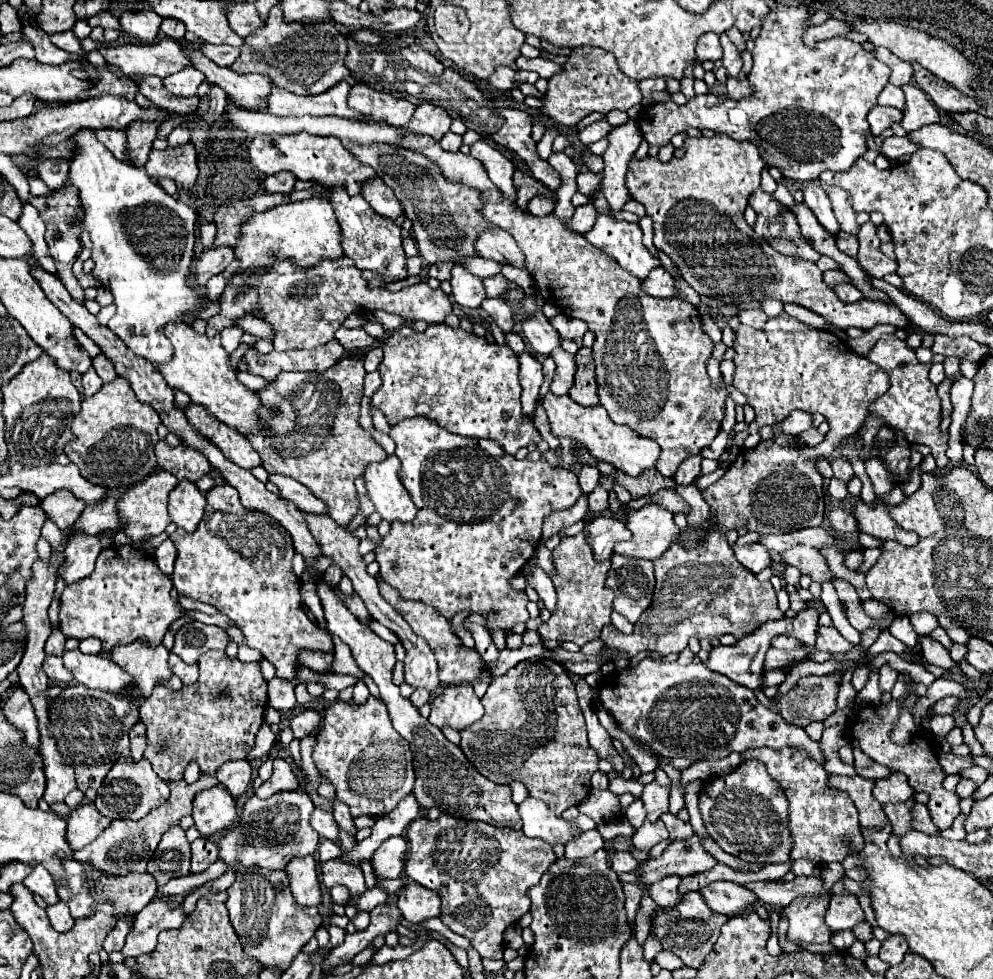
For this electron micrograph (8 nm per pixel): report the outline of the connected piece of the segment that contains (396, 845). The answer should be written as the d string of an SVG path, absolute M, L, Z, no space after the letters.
M392 836L380 844L380 848L372 854L374 874L382 880L398 878L404 870L406 860L406 840L402 836Z

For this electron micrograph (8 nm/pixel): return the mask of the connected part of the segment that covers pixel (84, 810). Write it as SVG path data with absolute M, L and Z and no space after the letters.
M92 802L82 804L76 810L72 810L70 816L66 818L66 822L68 822L66 842L72 850L80 850L80 848L88 846L110 824L110 820L106 820L104 816L98 814L98 810L94 808Z

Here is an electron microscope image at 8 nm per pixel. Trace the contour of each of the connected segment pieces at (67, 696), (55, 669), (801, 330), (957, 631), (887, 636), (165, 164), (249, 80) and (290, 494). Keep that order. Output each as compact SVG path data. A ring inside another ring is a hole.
M82 684L66 686L60 696L50 702L50 732L56 738L64 760L76 770L78 790L98 790L112 764L120 758L118 750L126 750L128 732L138 722L136 702L136 698L90 690Z
M48 656L48 658L44 660L44 672L46 672L46 676L48 676L50 680L60 682L60 684L70 684L70 682L74 680L74 676L64 668L62 660L56 658L56 656Z
M784 311L761 329L740 324L734 332L732 348L736 352L732 358L736 364L734 388L748 398L756 412L744 448L754 448L760 442L758 430L762 426L774 426L792 410L804 410L808 414L820 412L830 424L830 432L826 434L826 444L807 447L802 454L808 459L826 458L834 452L836 442L856 434L868 418L868 406L890 388L888 374L868 358L848 350L836 334L814 330Z
M946 614L936 616L936 620L938 620L938 626L940 626L940 628L944 628L944 632L950 636L950 640L952 640L952 642L966 644L966 640L970 638L970 636L968 636L968 632L966 632L962 626L958 626L952 618L948 618Z
M888 629L880 632L876 642L869 648L866 655L872 658L885 651L894 652L907 661L911 661L914 655L912 652L908 652L906 646L894 638Z
M188 142L178 148L166 148L162 152L152 150L144 168L150 178L170 178L180 188L188 190L194 186L198 176L194 146Z
M186 46L186 58L190 60L190 66L206 76L208 82L218 84L226 92L230 104L252 112L264 112L268 108L268 96L274 88L274 82L268 76L238 76L230 68L214 64L200 48L192 50L192 46Z
M278 474L278 476L270 476L270 482L274 482L280 488L280 494L286 500L292 500L302 512L316 514L316 516L326 514L326 504L322 500L318 500L306 486L302 486L294 478Z

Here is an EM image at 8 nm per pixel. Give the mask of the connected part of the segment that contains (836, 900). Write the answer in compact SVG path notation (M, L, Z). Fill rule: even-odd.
M844 890L842 894L832 896L830 908L826 912L826 924L832 928L832 932L852 930L856 924L860 924L864 920L866 920L866 916L854 894Z

